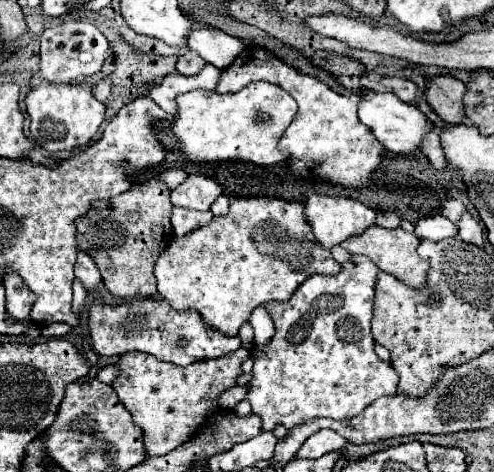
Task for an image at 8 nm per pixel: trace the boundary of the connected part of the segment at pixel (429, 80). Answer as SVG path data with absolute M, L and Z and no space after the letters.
M448 73L426 75L424 97L430 103L430 107L438 113L438 117L448 123L464 121L464 93L466 85Z

